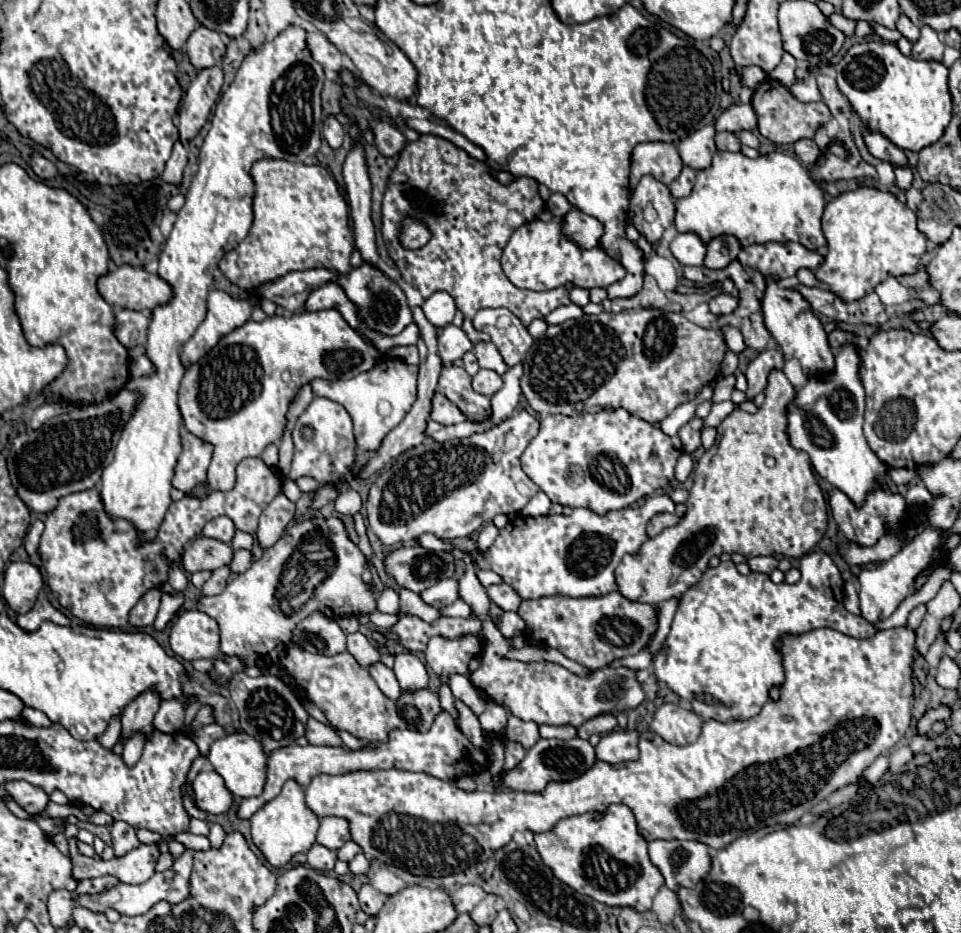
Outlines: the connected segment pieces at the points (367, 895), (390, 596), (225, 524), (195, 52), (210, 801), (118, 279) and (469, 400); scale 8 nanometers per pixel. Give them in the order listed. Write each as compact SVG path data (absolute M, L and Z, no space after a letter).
M364 884L358 892L358 900L360 900L360 908L368 914L368 916L374 916L380 912L380 908L384 906L384 900L386 900L386 894L378 892L372 888L372 884Z
M386 588L378 596L378 610L384 614L396 614L398 612L398 594L392 588Z
M220 516L220 518L210 520L210 522L204 526L202 536L206 536L206 538L214 538L214 540L220 540L220 542L230 544L232 538L234 538L234 532L236 532L236 528L234 528L232 520L226 518L226 516Z
M202 24L196 26L186 42L186 54L196 68L210 68L214 64L220 64L224 48L226 44L222 36L218 32L212 32L210 28L204 28Z
M214 770L200 772L196 776L192 788L194 788L194 794L196 794L196 806L200 810L206 810L208 814L222 814L234 802L234 796L226 788L222 776Z
M120 266L116 272L106 272L98 278L100 296L112 304L132 310L156 308L172 298L172 288L156 274L148 274L140 266Z
M444 366L438 380L438 392L442 392L452 404L464 412L468 420L484 420L488 416L488 396L472 390L468 372L456 366Z

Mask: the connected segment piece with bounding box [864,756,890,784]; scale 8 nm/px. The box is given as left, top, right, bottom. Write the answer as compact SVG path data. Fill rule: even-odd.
M878 756L876 762L864 772L866 782L868 782L868 784L876 784L876 782L882 778L882 774L888 770L888 762L890 762L888 756Z

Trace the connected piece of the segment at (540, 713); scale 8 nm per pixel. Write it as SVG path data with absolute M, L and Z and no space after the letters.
M464 552L466 572L458 580L458 592L460 598L472 608L472 612L482 620L482 634L486 638L484 654L482 654L482 666L470 674L470 682L488 698L502 702L508 712L522 720L532 720L536 724L552 724L552 726L582 726L586 720L602 714L602 712L626 712L628 708L636 708L644 700L644 690L640 682L634 676L634 670L630 668L610 668L604 666L600 670L594 670L592 676L580 678L560 664L552 662L532 662L524 664L518 660L508 660L504 654L510 650L510 640L500 634L494 620L490 618L490 600L486 594L486 588L476 578L476 568L472 564L470 552Z

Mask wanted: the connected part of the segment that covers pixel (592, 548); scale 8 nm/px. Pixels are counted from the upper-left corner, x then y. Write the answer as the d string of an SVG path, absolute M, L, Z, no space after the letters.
M664 494L646 498L638 508L628 506L604 516L588 508L576 508L570 516L518 516L500 530L492 548L484 552L484 558L490 570L502 576L524 600L542 596L604 596L618 590L614 578L616 566L622 562L624 554L634 556L640 552L640 546L648 540L646 524L660 512L674 512L674 502Z

